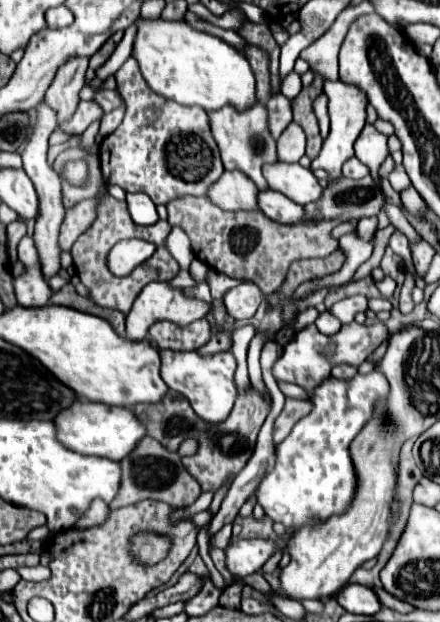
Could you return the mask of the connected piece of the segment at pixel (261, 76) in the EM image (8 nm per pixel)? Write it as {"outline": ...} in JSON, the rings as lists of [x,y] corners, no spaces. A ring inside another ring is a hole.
{"outline":[[[249,45],[243,55],[249,59],[249,63],[253,67],[253,73],[257,77],[257,93],[261,97],[261,103],[269,101],[271,91],[269,91],[269,65],[267,65],[267,55],[261,49],[253,47],[253,45]]]}

